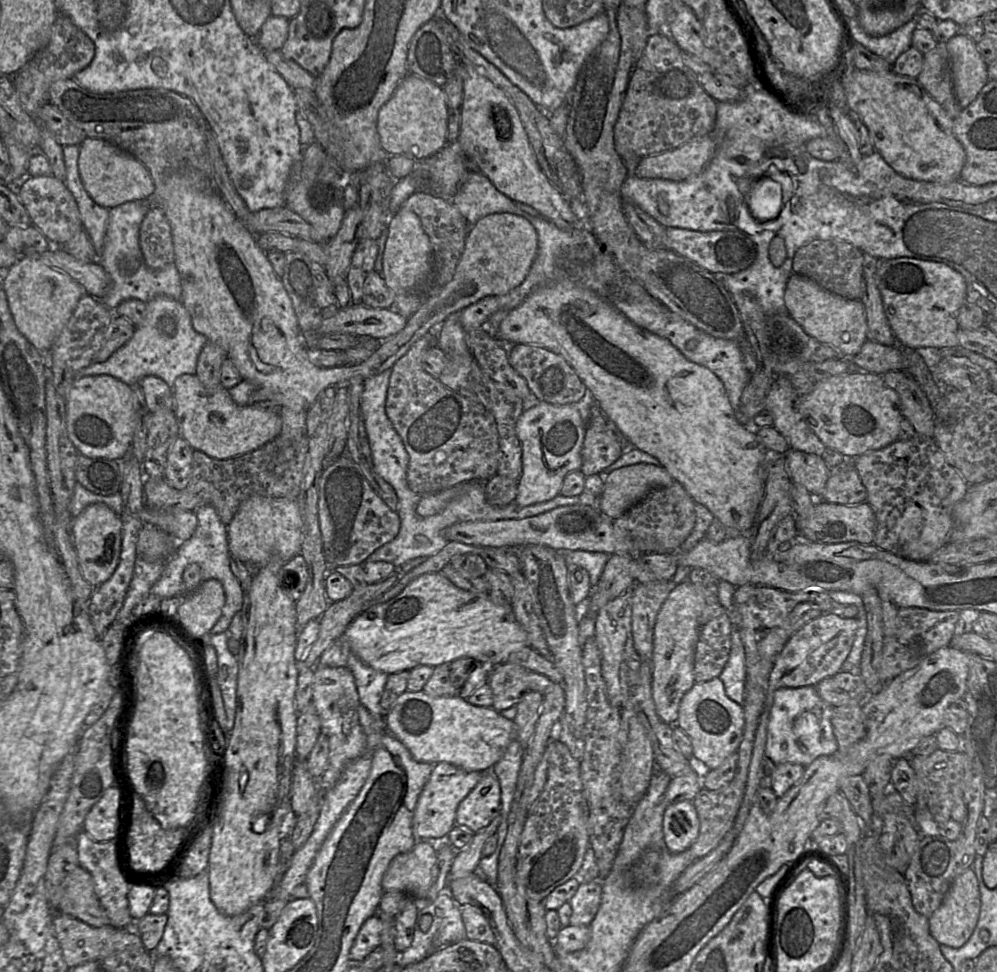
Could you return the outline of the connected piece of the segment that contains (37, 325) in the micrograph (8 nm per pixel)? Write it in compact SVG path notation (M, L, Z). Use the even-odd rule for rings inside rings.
M33 256L22 257L4 272L2 285L18 330L44 354L49 352L79 299L86 294L81 285L69 275Z

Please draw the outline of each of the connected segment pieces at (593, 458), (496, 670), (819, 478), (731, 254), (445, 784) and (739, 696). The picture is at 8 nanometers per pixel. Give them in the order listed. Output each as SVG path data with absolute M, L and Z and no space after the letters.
M593 403L581 449L582 464L579 471L585 477L600 474L623 454L621 443L614 433L616 429L599 403Z
M503 663L492 667L487 685L493 693L492 708L498 712L516 706L528 692L526 675L532 672L522 666Z
M792 448L784 457L792 482L804 486L816 499L820 499L830 473L824 458Z
M666 227L666 248L685 256L712 273L735 274L748 268L757 255L755 243L738 230L696 231Z
M447 762L434 764L431 775L419 795L413 815L413 832L417 839L430 841L433 846L441 844L455 826L459 803L477 785L481 777L482 772L467 771Z
M734 628L731 637L731 651L720 679L724 684L727 696L743 706L746 689L745 649L738 628Z

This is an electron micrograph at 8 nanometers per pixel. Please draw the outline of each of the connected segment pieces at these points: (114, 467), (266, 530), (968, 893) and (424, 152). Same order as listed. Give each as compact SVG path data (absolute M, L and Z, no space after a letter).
M79 453L75 474L77 482L95 494L110 496L120 492L122 474L118 460L90 458Z
M252 495L244 500L227 526L229 552L253 570L253 576L271 559L288 562L301 553L303 521L296 500Z
M970 867L953 880L940 907L929 918L930 932L940 945L960 948L972 936L978 923L980 910L981 894L979 882L973 867Z
M408 73L379 111L377 132L381 146L389 155L425 160L447 144L448 115L444 88Z

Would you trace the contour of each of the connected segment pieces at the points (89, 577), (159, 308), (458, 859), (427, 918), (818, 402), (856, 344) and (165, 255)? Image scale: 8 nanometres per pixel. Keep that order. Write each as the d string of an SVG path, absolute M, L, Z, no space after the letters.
M104 503L91 504L72 519L72 534L82 575L95 588L107 581L118 565L122 542L121 518Z
M160 295L145 303L145 312L143 321L135 327L135 332L127 343L106 361L93 362L76 372L74 380L85 376L106 374L129 386L135 386L140 385L145 376L152 375L161 378L172 389L179 376L195 374L198 357L208 340L195 331L191 316L182 301Z
M502 814L496 816L492 822L479 832L473 835L470 843L456 852L450 870L450 878L466 876L468 873L475 873L481 860L482 850L485 842L496 833L502 821Z
M456 903L448 904L446 907L442 908L441 905L439 909L433 908L431 912L421 917L421 929L422 931L426 931L429 926L430 930L427 931L425 938L429 939L429 946L425 950L425 954L433 954L437 950L441 948L454 944L460 940L466 939L463 923L461 921L461 911L460 906Z
M862 371L831 376L818 382L811 392L798 395L798 408L823 444L845 458L856 458L898 440L904 418L898 394L887 386L883 377Z
M792 273L785 290L785 304L790 316L803 328L803 330L821 343L837 348L846 356L858 354L863 344L868 340L868 326L866 311L861 300L846 299L838 296L819 285L813 279Z
M152 207L145 215L139 245L146 265L152 269L162 269L174 262L171 227L161 207Z

